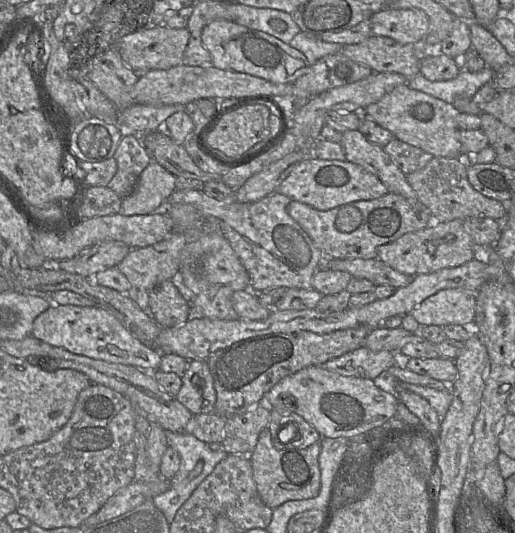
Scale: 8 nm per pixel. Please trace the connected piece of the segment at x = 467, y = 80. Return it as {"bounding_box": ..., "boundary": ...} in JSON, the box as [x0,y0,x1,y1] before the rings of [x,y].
{"bounding_box":[408,67,494,104],"boundary":[[[488,67],[478,72],[463,68],[452,80],[430,81],[419,73],[409,79],[408,85],[412,89],[453,104],[456,99],[472,99],[482,86],[493,80],[494,71]]]}

